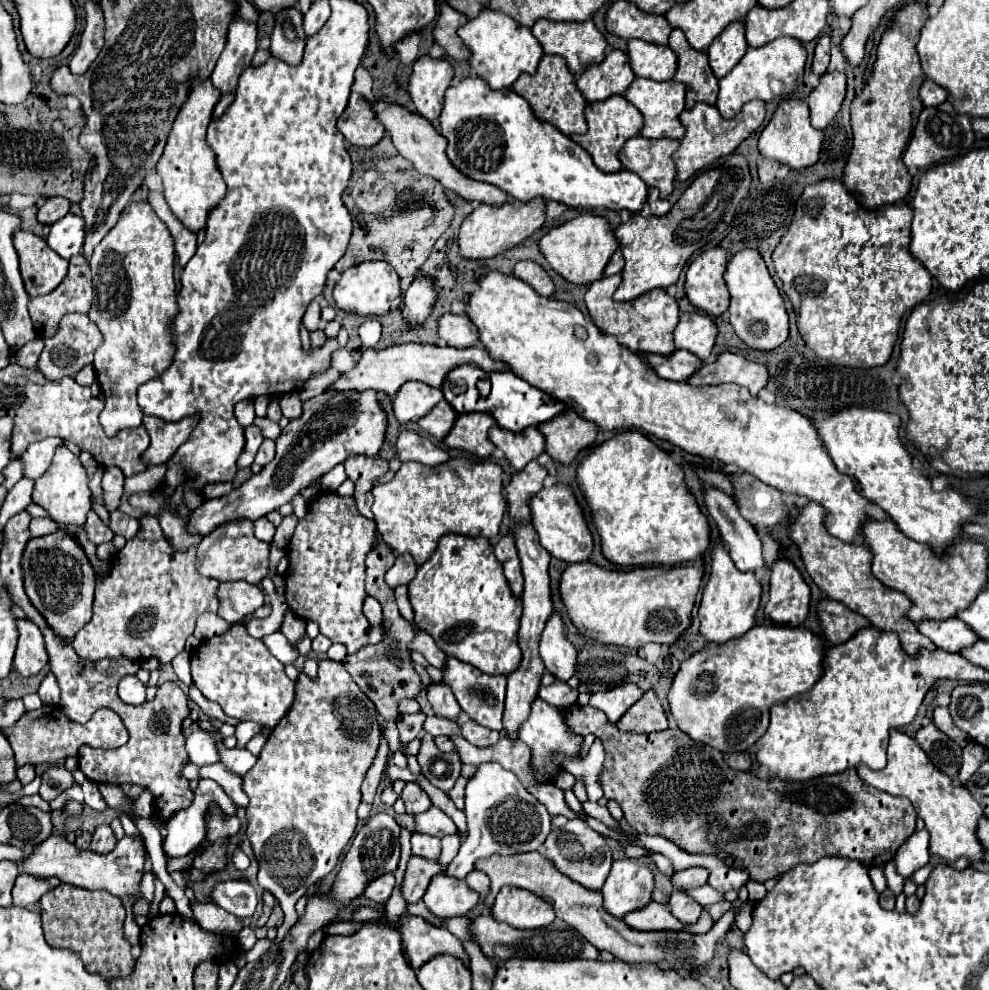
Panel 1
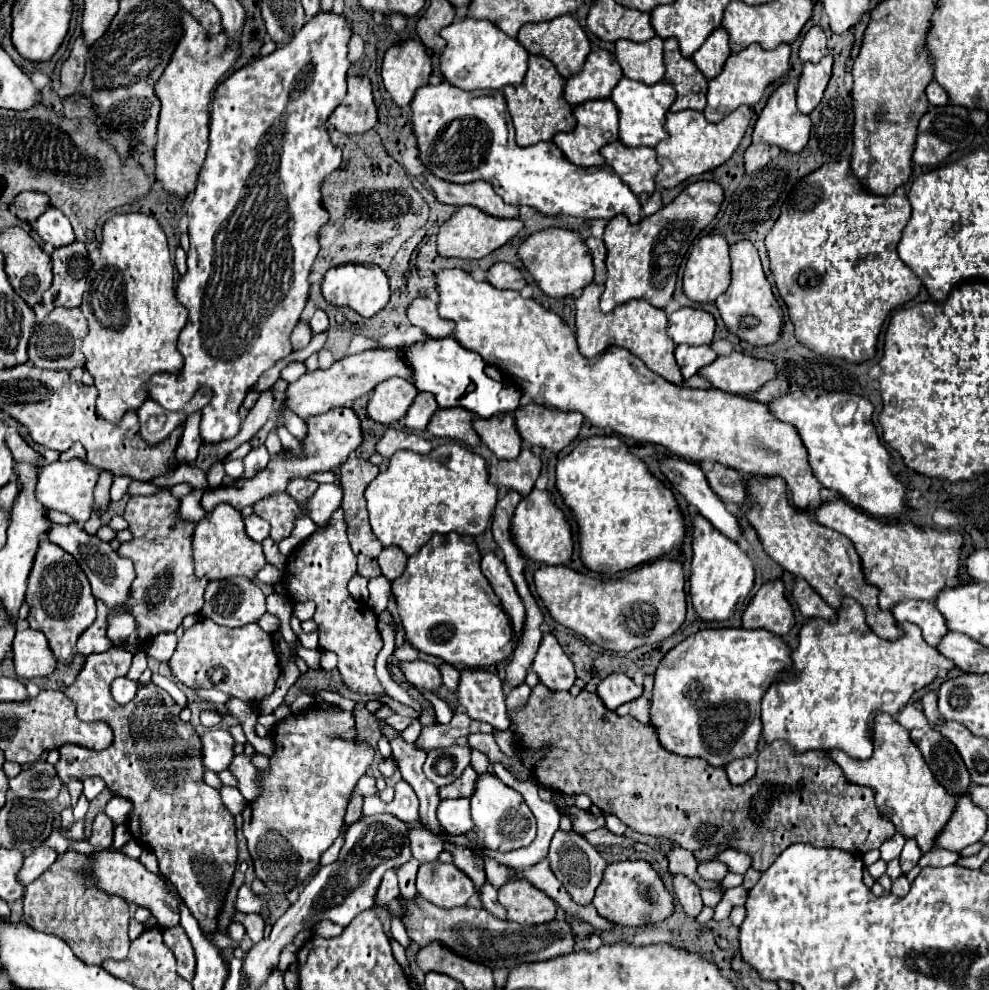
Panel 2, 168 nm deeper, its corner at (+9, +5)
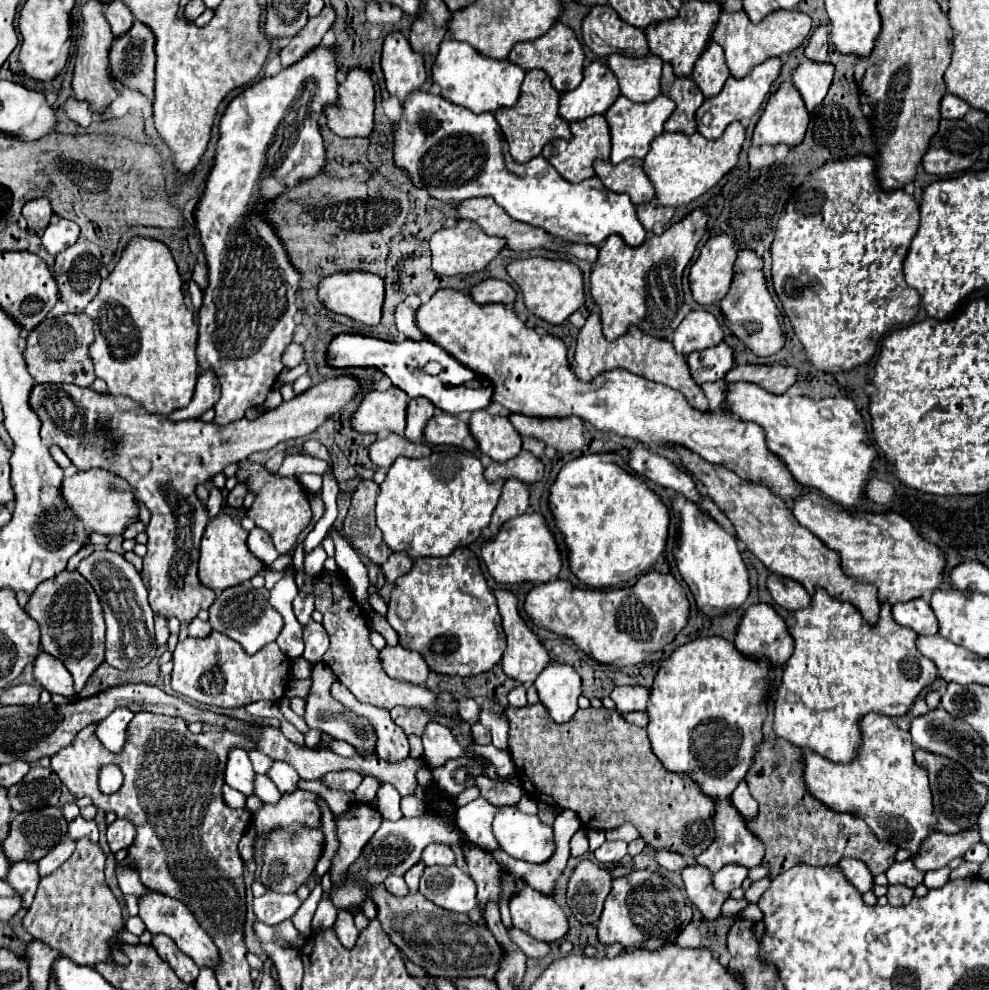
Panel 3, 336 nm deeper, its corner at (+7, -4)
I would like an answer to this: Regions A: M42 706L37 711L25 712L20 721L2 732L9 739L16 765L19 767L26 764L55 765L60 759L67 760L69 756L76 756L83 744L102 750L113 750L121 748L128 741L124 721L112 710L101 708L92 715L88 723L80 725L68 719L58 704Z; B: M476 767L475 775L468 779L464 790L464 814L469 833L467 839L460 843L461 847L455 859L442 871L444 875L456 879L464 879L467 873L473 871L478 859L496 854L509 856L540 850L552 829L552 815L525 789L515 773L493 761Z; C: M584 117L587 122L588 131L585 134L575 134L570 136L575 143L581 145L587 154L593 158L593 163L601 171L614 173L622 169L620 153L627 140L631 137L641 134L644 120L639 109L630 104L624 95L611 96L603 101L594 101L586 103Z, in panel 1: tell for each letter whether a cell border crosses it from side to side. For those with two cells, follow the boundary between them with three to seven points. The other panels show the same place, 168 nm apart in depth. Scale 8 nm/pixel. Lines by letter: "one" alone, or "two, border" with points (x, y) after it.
A: one
B: one
C: one

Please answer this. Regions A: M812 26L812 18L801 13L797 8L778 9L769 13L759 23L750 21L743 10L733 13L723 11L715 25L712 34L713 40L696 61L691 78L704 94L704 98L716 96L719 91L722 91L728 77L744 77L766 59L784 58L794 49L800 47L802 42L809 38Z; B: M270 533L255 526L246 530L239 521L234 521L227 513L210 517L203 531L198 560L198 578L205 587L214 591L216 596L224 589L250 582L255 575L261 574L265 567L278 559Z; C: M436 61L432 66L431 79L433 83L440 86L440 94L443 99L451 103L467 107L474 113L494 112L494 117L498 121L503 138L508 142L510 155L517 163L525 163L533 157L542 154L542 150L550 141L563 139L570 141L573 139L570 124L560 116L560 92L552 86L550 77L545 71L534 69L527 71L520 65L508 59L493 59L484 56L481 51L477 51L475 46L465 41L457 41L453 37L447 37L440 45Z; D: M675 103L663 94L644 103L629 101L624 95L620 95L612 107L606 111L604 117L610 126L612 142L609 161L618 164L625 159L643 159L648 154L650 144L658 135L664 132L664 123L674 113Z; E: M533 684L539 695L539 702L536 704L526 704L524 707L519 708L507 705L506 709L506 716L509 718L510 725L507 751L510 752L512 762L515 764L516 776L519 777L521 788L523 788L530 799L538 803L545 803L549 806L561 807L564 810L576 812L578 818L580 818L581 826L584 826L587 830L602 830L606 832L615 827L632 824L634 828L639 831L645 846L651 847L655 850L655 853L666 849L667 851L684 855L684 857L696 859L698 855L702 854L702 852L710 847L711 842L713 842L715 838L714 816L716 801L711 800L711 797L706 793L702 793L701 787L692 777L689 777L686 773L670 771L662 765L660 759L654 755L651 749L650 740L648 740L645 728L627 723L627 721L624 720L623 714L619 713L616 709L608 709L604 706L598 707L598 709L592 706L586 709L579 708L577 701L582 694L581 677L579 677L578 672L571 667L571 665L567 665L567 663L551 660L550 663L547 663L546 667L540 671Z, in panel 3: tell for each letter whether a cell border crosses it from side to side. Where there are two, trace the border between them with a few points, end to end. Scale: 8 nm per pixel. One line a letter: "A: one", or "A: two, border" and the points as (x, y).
A: two, border (713, 40), (721, 46), (725, 64), (731, 75)
B: two, border (249, 530), (246, 537), (247, 548), (266, 566)
C: two, border (526, 72), (520, 85), (520, 92), (516, 103), (512, 106), (499, 107), (494, 112)
D: one
E: two, border (539, 702), (543, 704), (548, 713), (559, 723), (568, 720), (578, 707)

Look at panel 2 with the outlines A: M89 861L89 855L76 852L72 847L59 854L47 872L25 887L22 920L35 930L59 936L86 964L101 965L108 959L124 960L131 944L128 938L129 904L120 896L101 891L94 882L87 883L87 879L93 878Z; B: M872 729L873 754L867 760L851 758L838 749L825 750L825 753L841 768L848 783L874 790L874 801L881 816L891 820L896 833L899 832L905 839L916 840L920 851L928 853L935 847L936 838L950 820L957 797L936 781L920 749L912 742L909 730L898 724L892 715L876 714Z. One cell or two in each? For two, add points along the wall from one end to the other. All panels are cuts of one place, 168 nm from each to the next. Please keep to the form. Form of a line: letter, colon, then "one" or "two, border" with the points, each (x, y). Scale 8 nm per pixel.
A: one
B: one

